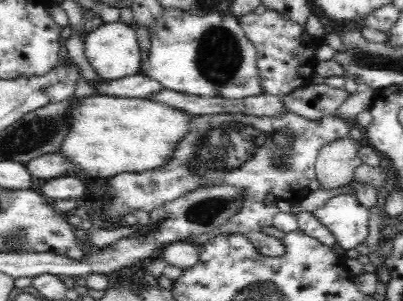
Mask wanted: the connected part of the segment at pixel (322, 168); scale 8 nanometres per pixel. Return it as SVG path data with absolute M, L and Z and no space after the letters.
M350 136L324 146L315 160L315 172L322 190L346 186L353 180L353 172L361 165L360 151L365 140L353 141Z

